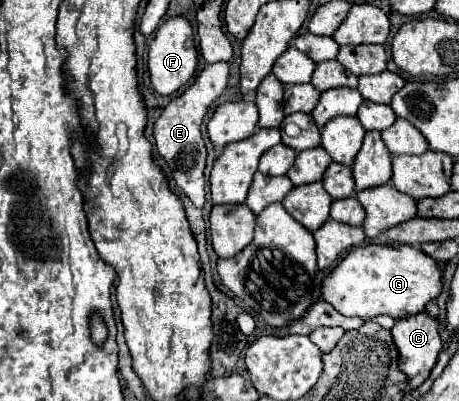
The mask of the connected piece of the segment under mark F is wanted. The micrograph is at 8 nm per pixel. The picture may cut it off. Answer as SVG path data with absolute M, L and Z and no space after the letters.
M171 17L155 31L155 39L149 45L149 63L147 65L149 65L151 87L159 95L173 95L193 79L195 69L197 69L197 51L195 51L195 43L193 43L193 29L187 19Z

